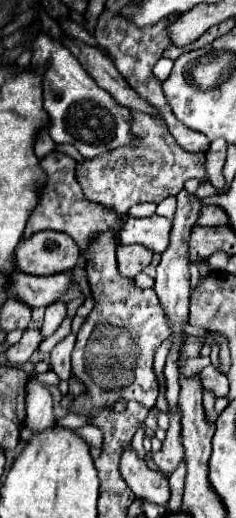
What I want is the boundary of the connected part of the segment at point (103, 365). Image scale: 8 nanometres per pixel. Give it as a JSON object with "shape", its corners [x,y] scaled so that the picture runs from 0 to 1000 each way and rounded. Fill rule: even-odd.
{"shape":[[[449,446],[449,454],[415,454],[415,469],[381,477],[381,492],[347,496],[364,504],[398,597],[322,647],[305,720],[373,747],[373,759],[314,774],[271,766],[263,782],[280,790],[322,786],[347,801],[500,774],[593,774],[644,790],[669,766],[653,681],[720,647],[661,562],[585,558],[559,539],[508,531],[483,496],[483,454],[466,454],[466,446]]]}

